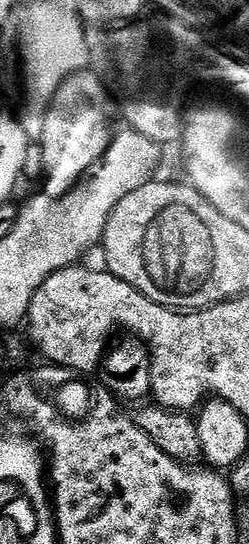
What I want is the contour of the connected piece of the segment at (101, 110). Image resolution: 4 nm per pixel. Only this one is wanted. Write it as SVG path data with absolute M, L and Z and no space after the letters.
M86 69L70 76L54 95L46 114L46 127L39 146L41 159L45 162L43 191L52 199L61 199L72 191L73 186L90 174L107 149L113 146L115 99L110 88L102 80L101 84L91 72Z

